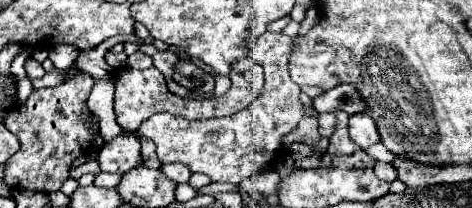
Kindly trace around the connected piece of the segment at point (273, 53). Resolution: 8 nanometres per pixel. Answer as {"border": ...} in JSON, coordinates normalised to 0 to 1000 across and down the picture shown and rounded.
{"border":[[[570,149],[532,216],[528,264],[549,293],[561,341],[561,418],[553,457],[506,543],[434,582],[396,582],[358,543],[333,543],[294,601],[286,649],[324,678],[345,784],[392,784],[409,832],[443,841],[464,880],[506,880],[511,861],[557,822],[595,745],[600,659],[629,611],[650,524],[633,476],[633,409],[612,370],[621,226],[621,178]]]}

